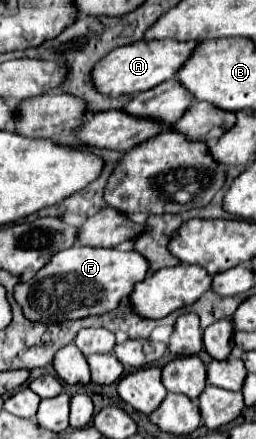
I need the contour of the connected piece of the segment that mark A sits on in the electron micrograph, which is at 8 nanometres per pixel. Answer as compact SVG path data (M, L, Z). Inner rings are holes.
M137 40L135 44L127 44L109 52L99 66L91 72L95 88L107 96L121 96L121 94L139 94L145 90L155 88L157 84L175 78L179 66L189 60L193 50L199 46L199 40L179 42L179 40Z

